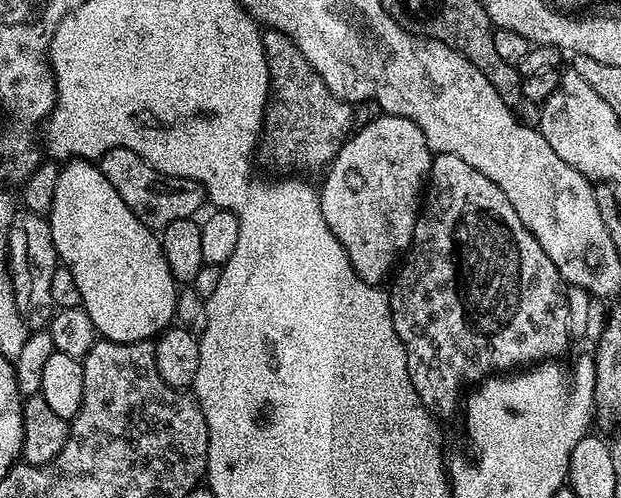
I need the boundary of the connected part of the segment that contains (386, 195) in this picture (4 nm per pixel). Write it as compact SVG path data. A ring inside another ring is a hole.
M381 113L379 117L373 122L366 123L361 130L359 127L349 137L327 167L323 175L324 187L321 185L318 190L320 211L330 232L334 232L338 244L342 244L357 276L363 282L373 284L383 283L383 278L388 273L389 275L393 273L402 255L411 247L416 220L422 209L422 191L425 189L428 171L432 169L434 157L418 124L393 114Z

